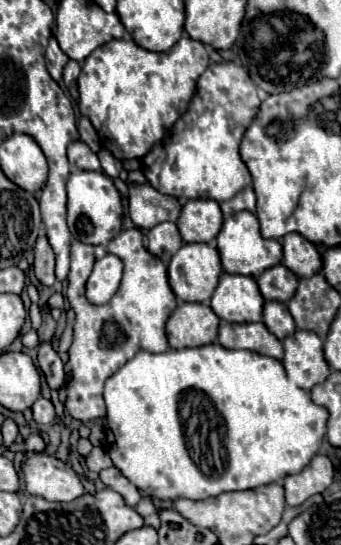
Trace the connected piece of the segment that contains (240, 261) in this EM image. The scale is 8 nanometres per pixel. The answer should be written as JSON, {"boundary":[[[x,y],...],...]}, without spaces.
{"boundary":[[[248,210],[228,216],[224,220],[224,226],[222,226],[216,242],[218,242],[222,266],[230,274],[246,274],[246,276],[258,278],[264,270],[282,262],[282,244],[278,240],[262,238],[258,218],[256,218],[256,214],[252,214]]]}

